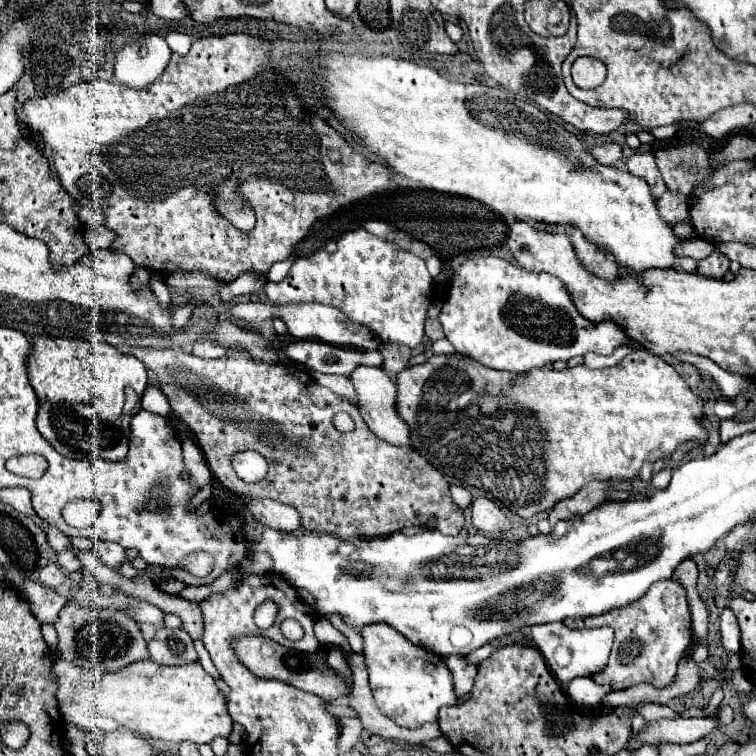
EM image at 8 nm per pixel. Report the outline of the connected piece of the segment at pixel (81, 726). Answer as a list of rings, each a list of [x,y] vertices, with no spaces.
[[[150,659],[134,661],[128,667],[104,673],[98,687],[94,684],[89,689],[84,687],[79,690],[81,695],[75,697],[75,701],[68,707],[62,707],[61,713],[66,722],[66,737],[71,741],[70,753],[87,753],[85,741],[93,738],[85,738],[84,730],[93,732],[93,717],[110,717],[120,727],[134,731],[142,737],[152,737],[158,741],[190,741],[190,743],[210,743],[214,737],[228,737],[232,731],[232,719],[226,709],[226,697],[218,691],[212,675],[208,675],[200,663],[196,665],[184,665],[184,667],[162,667]]]

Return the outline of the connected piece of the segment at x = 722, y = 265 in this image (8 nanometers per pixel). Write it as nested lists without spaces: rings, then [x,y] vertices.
[[[714,249],[712,255],[704,257],[698,263],[698,273],[704,273],[708,277],[724,277],[728,267],[730,267],[730,259],[724,253],[720,253],[718,249]]]

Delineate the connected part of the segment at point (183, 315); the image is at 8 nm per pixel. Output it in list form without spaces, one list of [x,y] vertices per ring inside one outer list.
[[[190,302],[186,306],[176,309],[173,313],[173,322],[175,329],[180,329],[183,324],[186,324],[192,315],[193,309],[195,308],[195,302]]]

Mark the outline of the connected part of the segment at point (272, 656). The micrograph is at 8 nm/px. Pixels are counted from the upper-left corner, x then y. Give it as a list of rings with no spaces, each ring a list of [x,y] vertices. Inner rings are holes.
[[[248,635],[248,637],[238,637],[232,641],[232,651],[238,657],[238,661],[252,671],[254,675],[262,677],[262,679],[278,679],[284,683],[290,683],[292,687],[298,687],[302,691],[314,693],[326,701],[334,701],[338,697],[342,697],[346,693],[344,681],[340,677],[336,677],[324,663],[324,659],[320,655],[314,653],[300,653],[292,647],[284,647],[268,637],[262,635]]]

